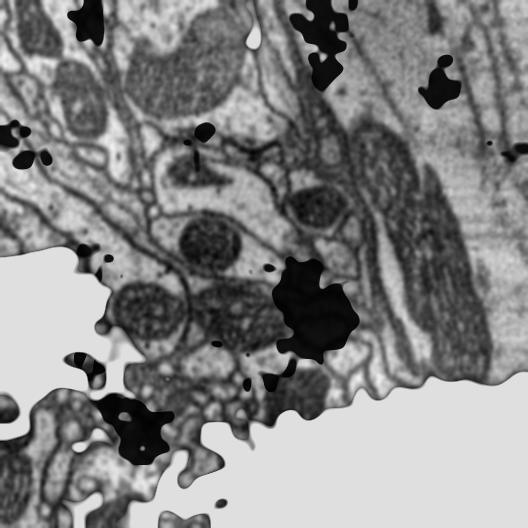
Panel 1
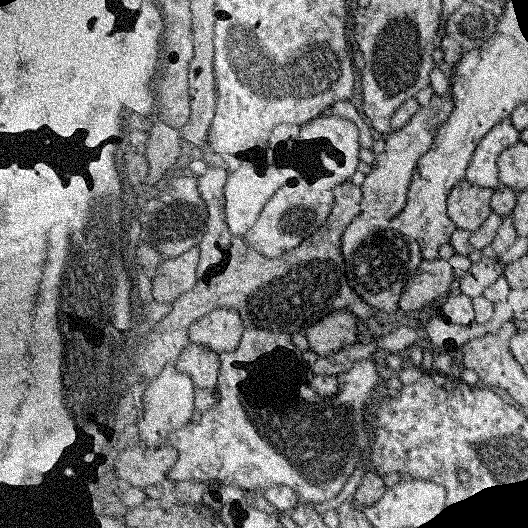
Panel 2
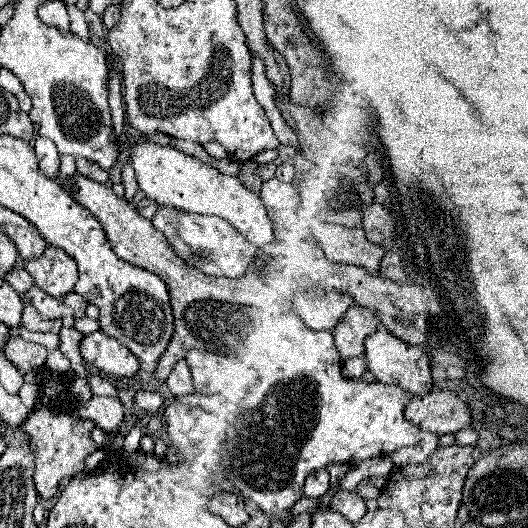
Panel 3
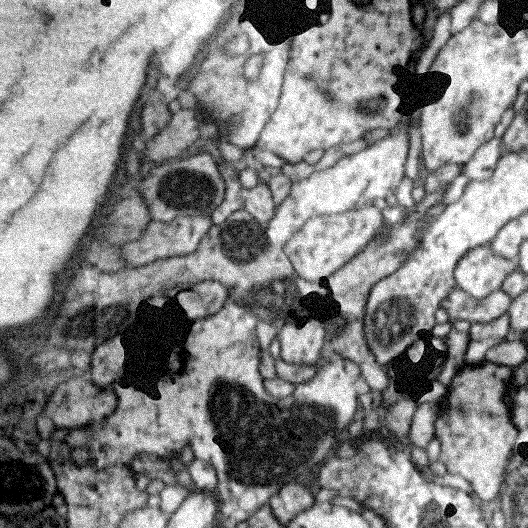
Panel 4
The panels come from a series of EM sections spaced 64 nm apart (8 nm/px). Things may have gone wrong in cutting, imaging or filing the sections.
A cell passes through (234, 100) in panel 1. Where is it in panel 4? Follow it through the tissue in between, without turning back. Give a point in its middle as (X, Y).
(346, 70)

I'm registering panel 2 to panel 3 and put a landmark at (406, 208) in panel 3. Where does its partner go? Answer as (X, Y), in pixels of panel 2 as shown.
(107, 259)

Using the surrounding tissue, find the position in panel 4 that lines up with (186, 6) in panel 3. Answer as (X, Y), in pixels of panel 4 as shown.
(347, 11)

